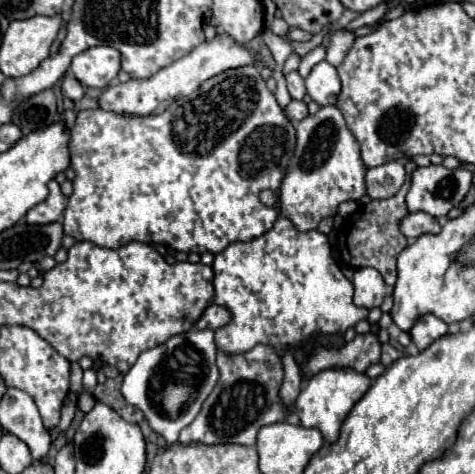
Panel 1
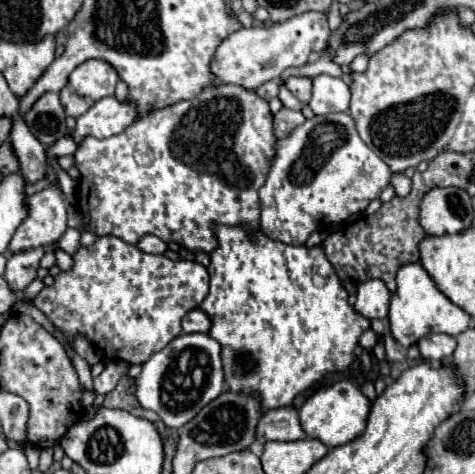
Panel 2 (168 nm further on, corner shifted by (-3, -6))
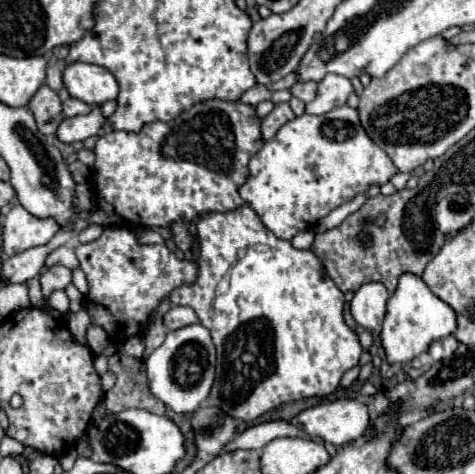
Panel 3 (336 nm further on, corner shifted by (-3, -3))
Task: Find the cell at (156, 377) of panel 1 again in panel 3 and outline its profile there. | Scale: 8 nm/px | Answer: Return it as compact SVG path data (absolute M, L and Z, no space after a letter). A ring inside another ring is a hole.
M190 324L180 330L168 332L164 344L156 348L146 360L146 374L150 392L156 400L164 402L176 414L194 412L210 394L216 370L216 350L208 328L202 324Z

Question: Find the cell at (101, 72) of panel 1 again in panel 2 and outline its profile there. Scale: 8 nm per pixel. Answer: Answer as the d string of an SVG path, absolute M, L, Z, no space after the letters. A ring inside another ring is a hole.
M90 59L78 65L72 71L68 81L68 85L80 97L86 97L92 101L114 95L116 83L118 83L118 73L114 71L114 67L110 67L106 61L100 61L100 59Z

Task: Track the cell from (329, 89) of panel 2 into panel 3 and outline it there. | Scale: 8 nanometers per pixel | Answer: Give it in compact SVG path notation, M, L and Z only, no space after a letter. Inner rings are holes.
M330 74L318 82L318 92L312 102L306 104L306 114L326 114L338 106L344 106L352 92L352 84L348 78Z

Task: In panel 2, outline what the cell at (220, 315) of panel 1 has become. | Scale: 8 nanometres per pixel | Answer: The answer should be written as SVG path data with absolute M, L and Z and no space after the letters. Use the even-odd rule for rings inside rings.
M192 309L182 317L182 331L184 333L208 333L210 331L210 319L200 309Z

